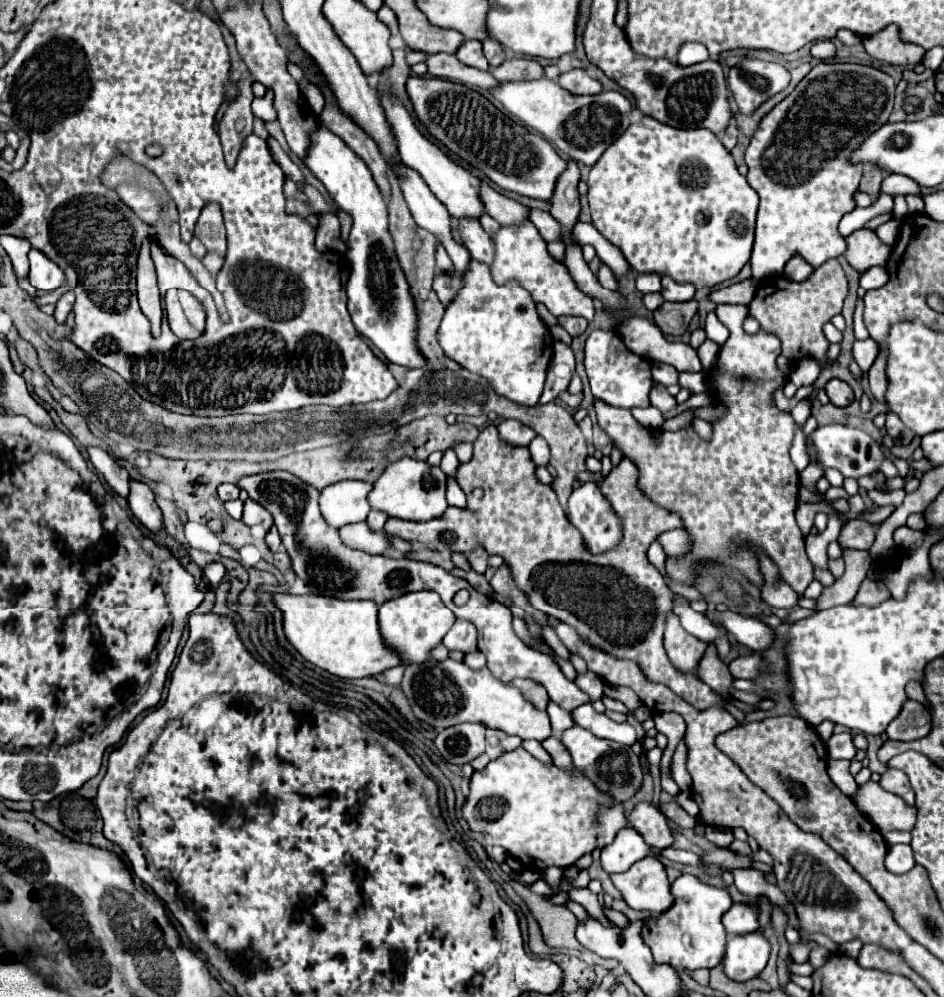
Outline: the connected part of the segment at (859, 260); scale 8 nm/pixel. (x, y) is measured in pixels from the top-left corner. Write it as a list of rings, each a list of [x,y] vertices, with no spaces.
[[[857,229],[853,231],[847,239],[847,249],[845,249],[845,259],[853,269],[859,273],[871,269],[871,267],[885,267],[891,247],[881,243],[875,231],[869,229]]]

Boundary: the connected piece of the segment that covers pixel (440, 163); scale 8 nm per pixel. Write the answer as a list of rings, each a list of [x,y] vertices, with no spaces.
[[[387,83],[385,89],[377,89],[377,95],[379,95],[381,107],[385,111],[387,123],[391,127],[391,133],[395,137],[401,161],[407,163],[409,167],[415,167],[415,171],[419,171],[419,175],[429,185],[429,189],[433,191],[433,195],[447,207],[449,215],[453,215],[457,219],[459,219],[459,215],[475,215],[475,219],[479,219],[479,215],[483,213],[483,205],[479,205],[479,195],[475,195],[475,191],[479,189],[479,179],[469,169],[461,167],[449,155],[445,155],[435,143],[431,143],[417,129],[415,119],[409,115],[409,111],[401,103],[401,99],[393,93],[391,83]]]

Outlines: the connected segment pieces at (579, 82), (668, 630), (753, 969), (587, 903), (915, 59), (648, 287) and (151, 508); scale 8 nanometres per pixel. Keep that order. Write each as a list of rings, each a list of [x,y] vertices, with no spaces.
[[[571,69],[571,71],[563,73],[557,79],[557,83],[563,85],[573,95],[597,95],[599,91],[603,91],[601,83],[595,81],[595,79],[591,79],[585,69]]]
[[[669,613],[667,623],[665,623],[665,649],[671,655],[671,661],[675,661],[681,671],[697,673],[697,665],[703,657],[705,643],[689,635],[681,627],[679,617]]]
[[[761,931],[729,939],[723,959],[727,977],[733,981],[749,981],[757,977],[765,969],[769,953],[771,943],[763,937]]]
[[[571,889],[568,895],[572,900],[582,905],[590,916],[601,921],[603,925],[612,925],[613,923],[602,912],[602,906],[598,902],[598,897],[588,889]]]
[[[895,24],[885,27],[877,35],[865,37],[863,45],[873,59],[881,59],[891,65],[903,65],[903,67],[913,67],[921,63],[925,55],[923,47],[913,43],[903,43],[899,39],[899,31]]]
[[[637,275],[637,289],[641,293],[659,293],[661,277],[659,275]]]
[[[129,479],[129,507],[133,515],[149,529],[149,531],[159,531],[161,529],[161,509],[155,503],[155,495],[151,487],[143,481]]]

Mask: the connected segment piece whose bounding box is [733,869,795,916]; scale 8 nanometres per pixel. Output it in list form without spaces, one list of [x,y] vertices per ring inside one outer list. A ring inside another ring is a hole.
[[[735,869],[735,885],[741,893],[745,895],[755,895],[755,897],[766,896],[773,905],[781,907],[787,915],[794,914],[793,904],[787,899],[784,893],[776,884],[769,883],[765,875],[757,869]]]

